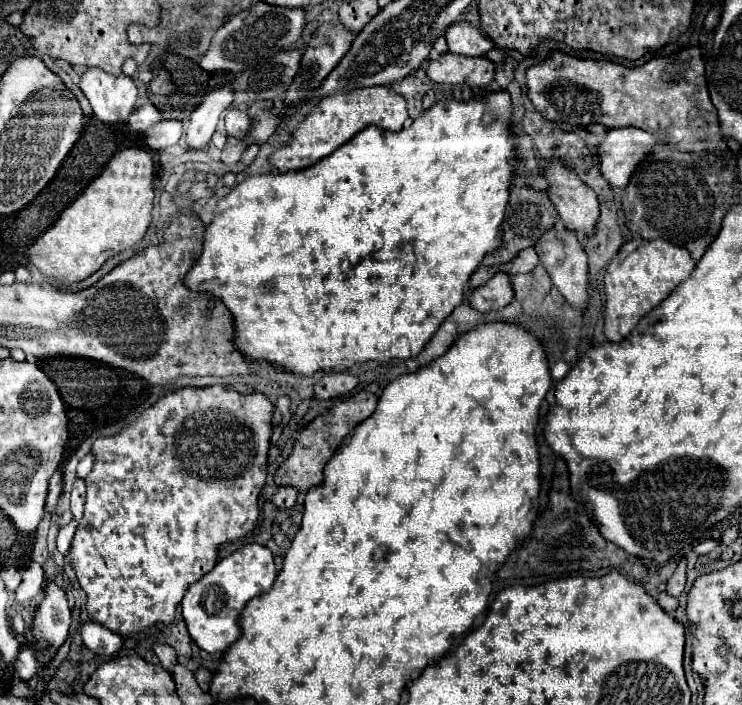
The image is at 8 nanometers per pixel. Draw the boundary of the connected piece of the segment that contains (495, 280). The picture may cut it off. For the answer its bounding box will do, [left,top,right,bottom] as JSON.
[470,273,514,311]

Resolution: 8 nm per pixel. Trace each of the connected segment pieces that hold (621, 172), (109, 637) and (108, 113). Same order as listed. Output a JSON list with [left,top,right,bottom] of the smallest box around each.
[[598,127,662,187],[82,621,124,657],[80,69,138,123]]

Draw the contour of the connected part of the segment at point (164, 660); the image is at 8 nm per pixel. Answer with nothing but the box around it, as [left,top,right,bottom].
[154,645,178,669]

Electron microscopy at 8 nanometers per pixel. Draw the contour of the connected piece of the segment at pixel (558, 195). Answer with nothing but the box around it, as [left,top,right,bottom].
[546,161,600,235]

